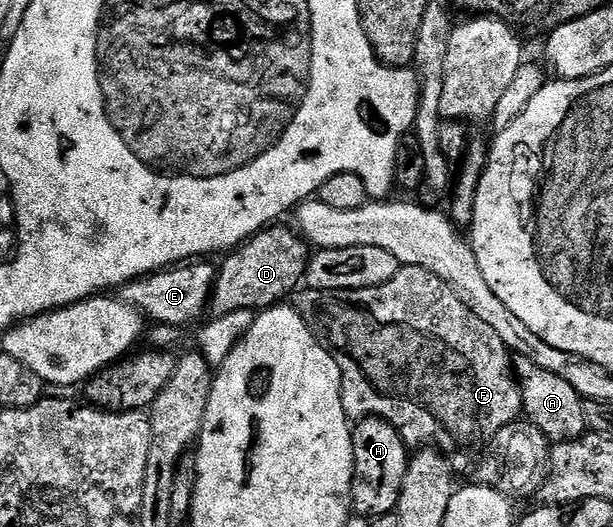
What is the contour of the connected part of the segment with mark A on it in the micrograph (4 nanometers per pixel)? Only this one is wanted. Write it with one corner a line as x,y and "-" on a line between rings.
517,356
513,360
513,372
519,383
525,420
546,435
551,444
573,441
587,432
587,410
582,397
564,379
545,371
529,357

